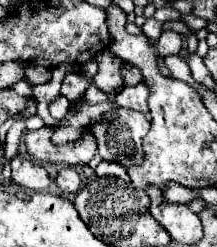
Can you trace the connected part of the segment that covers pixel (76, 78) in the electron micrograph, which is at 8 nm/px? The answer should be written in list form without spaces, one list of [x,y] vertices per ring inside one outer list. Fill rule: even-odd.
[[[72,72],[72,74],[68,74],[66,78],[64,78],[64,84],[62,84],[62,94],[68,98],[68,100],[76,100],[76,98],[80,98],[82,94],[84,94],[84,90],[88,88],[90,84],[88,84],[88,80],[82,76],[82,74],[78,74],[78,72]]]

